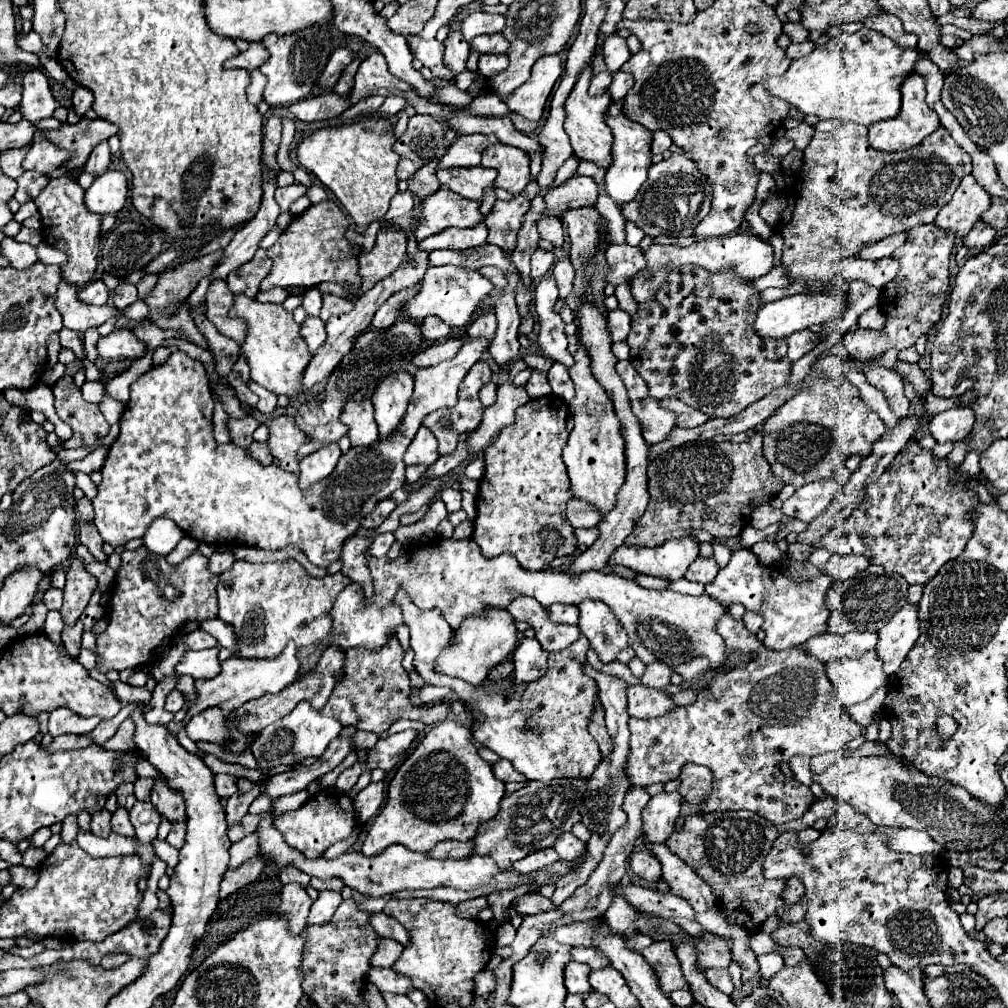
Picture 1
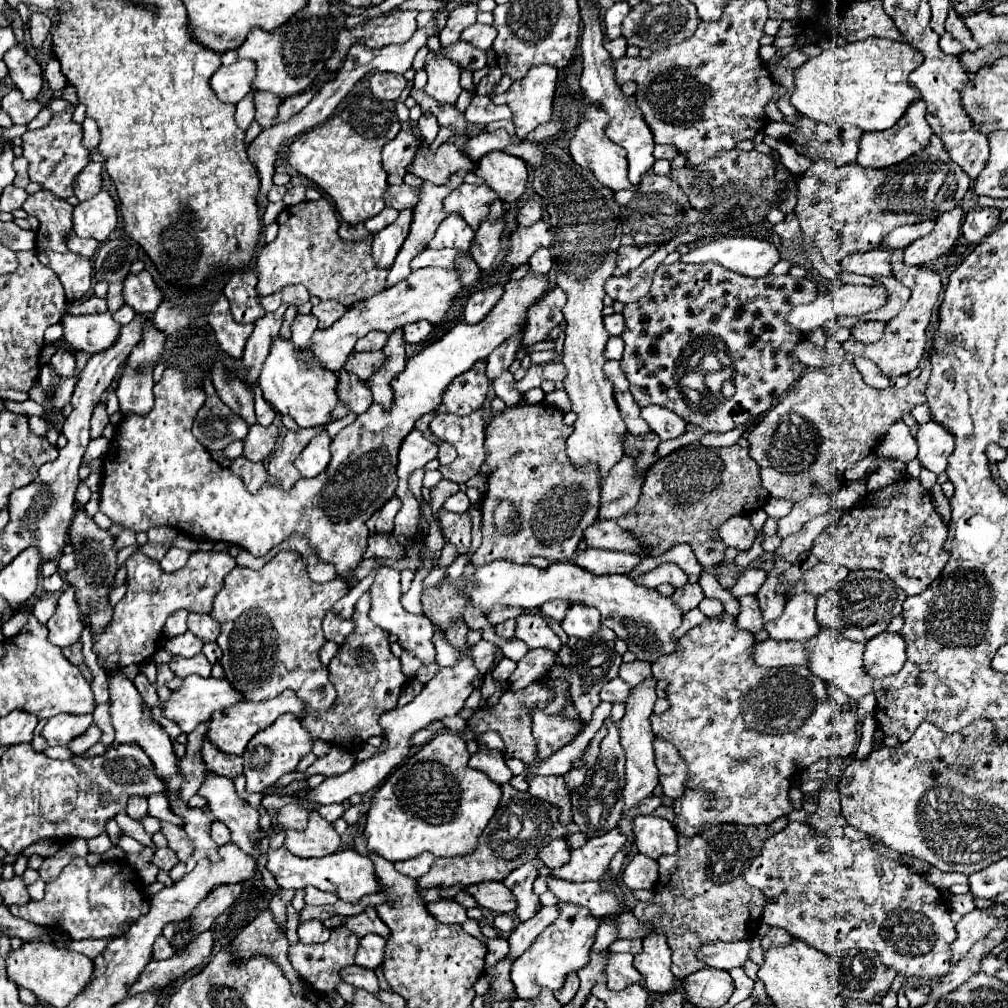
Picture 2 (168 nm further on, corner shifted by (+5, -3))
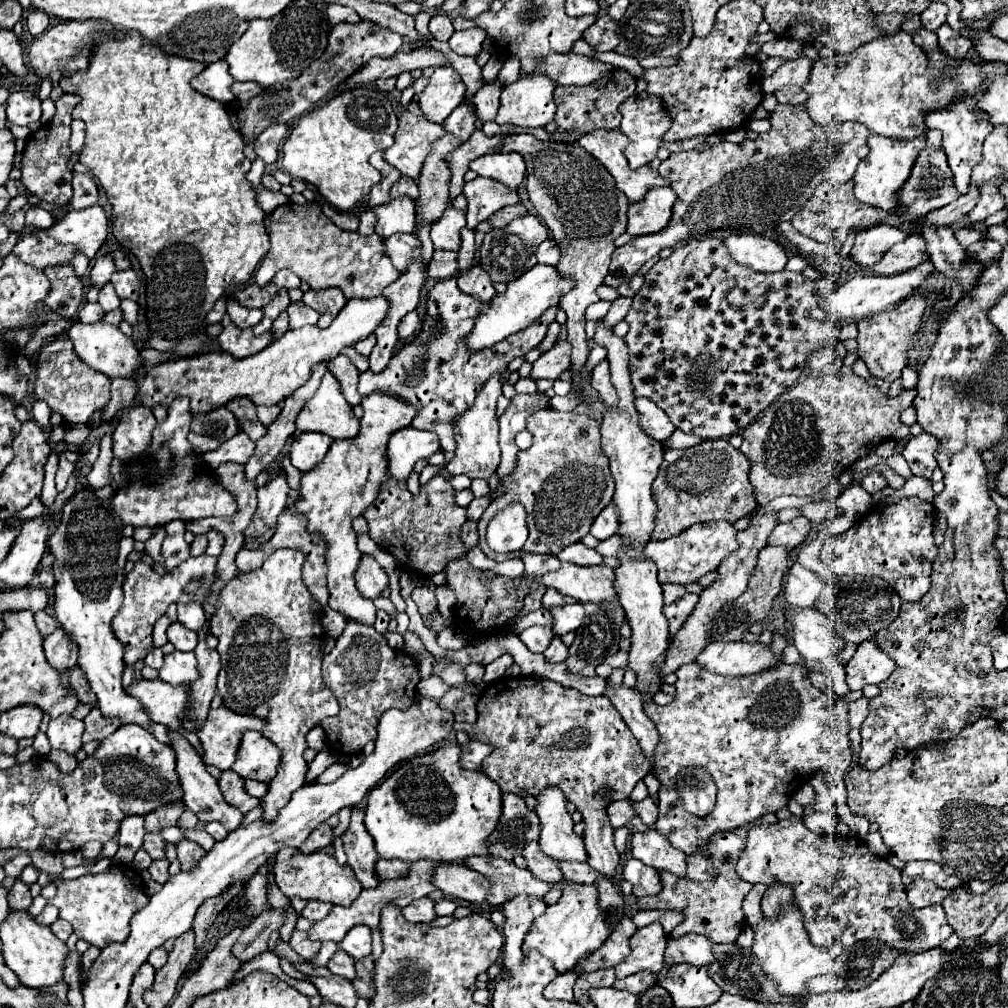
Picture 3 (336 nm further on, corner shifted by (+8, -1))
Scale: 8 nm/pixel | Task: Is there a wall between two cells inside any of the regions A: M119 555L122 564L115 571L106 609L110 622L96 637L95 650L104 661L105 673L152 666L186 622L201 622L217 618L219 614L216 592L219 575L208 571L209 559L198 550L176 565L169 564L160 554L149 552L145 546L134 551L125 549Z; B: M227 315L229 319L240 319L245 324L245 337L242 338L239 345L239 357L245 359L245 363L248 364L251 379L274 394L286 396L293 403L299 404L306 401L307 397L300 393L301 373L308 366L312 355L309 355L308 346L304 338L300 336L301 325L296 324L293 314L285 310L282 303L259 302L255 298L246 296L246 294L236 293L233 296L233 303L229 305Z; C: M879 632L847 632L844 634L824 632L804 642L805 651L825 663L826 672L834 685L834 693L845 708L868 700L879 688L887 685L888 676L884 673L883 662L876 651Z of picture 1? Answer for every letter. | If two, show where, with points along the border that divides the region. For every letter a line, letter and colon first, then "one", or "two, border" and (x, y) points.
A: one
B: one
C: two, border (875, 651), (870, 650), (859, 657), (835, 659), (825, 663)

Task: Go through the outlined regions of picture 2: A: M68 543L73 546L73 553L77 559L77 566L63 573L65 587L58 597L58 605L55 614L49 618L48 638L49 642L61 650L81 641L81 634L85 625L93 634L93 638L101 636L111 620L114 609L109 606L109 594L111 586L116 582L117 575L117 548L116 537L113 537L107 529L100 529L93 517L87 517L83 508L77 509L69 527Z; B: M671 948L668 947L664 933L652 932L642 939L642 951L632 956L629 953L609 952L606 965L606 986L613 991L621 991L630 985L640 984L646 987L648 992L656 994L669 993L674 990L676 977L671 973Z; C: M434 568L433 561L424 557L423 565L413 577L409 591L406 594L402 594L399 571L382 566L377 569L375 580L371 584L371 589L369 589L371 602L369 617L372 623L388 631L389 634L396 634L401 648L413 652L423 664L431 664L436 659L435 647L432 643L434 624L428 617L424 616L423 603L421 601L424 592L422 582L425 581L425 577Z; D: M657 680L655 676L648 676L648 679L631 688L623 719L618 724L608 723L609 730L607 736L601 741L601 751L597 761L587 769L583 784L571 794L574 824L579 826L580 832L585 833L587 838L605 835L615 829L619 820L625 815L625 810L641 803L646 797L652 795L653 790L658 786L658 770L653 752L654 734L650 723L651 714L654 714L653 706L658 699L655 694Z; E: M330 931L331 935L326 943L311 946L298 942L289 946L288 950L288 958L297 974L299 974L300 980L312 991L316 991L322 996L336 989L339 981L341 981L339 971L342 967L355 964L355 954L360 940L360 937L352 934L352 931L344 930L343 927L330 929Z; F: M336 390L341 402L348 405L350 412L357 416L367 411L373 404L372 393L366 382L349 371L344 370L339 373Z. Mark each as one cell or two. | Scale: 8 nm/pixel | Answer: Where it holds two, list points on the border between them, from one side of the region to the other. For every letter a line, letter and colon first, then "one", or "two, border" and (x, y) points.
A: two, border (67, 587), (69, 586), (74, 591), (74, 600), (78, 605), (81, 620), (85, 624)
B: two, border (634, 956), (632, 964), (643, 982)
C: two, border (402, 594), (400, 596), (402, 606), (409, 612), (423, 616)
D: two, border (618, 724), (618, 737), (625, 757), (622, 789), (624, 810)
E: one
F: one

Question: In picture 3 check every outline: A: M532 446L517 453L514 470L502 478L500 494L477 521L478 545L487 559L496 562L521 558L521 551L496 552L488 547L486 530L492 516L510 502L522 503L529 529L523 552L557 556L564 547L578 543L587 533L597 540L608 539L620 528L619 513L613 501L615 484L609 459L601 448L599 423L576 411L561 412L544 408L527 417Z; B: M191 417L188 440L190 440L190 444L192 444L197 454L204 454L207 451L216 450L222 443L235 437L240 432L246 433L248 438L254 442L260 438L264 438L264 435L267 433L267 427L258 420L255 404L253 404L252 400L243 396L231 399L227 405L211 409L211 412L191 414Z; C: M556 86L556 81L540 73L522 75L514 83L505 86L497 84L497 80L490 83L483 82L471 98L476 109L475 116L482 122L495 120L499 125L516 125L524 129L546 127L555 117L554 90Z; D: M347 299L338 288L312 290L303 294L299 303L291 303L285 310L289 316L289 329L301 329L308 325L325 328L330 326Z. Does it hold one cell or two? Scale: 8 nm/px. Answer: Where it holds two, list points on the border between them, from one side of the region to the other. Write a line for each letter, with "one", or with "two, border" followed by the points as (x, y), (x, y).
A: two, border (612, 499), (591, 522), (589, 532)
B: two, border (224, 406), (238, 421), (241, 431)
C: two, border (503, 86), (499, 95), (499, 105), (495, 119)
D: two, border (301, 301), (318, 313), (317, 324)

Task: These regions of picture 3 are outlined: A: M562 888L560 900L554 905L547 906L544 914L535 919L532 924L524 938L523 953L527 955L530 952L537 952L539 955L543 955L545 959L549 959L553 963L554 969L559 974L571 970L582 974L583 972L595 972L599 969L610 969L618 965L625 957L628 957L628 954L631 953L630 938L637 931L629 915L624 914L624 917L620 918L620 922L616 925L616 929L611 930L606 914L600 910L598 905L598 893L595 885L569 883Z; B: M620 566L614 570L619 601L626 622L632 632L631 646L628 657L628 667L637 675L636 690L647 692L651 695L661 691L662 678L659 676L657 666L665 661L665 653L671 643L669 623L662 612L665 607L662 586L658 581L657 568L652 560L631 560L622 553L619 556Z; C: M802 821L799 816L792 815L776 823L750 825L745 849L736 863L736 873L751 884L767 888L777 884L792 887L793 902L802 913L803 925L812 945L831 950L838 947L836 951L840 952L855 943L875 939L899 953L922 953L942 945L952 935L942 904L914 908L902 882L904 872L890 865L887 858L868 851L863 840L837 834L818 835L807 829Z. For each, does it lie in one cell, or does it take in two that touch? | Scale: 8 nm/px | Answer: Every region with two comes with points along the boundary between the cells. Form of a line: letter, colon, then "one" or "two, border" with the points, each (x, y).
A: two, border (611, 930), (599, 947), (582, 959), (573, 969)
B: one
C: one

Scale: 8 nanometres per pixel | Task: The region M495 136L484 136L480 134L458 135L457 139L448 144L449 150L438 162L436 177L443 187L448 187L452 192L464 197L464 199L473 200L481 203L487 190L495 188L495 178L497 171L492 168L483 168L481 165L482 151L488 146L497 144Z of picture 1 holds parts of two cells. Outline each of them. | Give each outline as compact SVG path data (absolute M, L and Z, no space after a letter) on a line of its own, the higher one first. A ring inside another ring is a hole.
M480 134L458 135L453 143L448 144L449 150L439 160L437 170L480 166L482 151L488 146L497 143L498 140L495 136Z
M482 165L473 168L454 167L454 169L437 170L436 177L443 187L452 192L481 203L487 190L495 188L497 171L492 168L483 168Z

